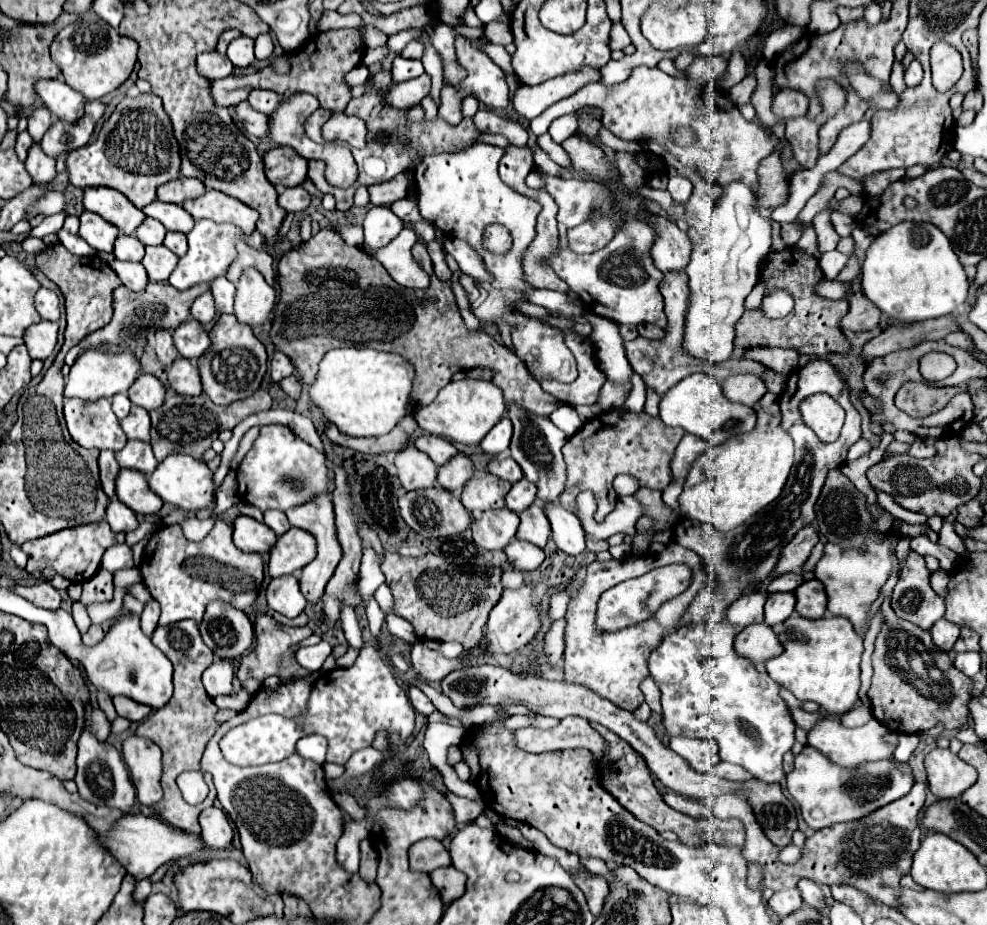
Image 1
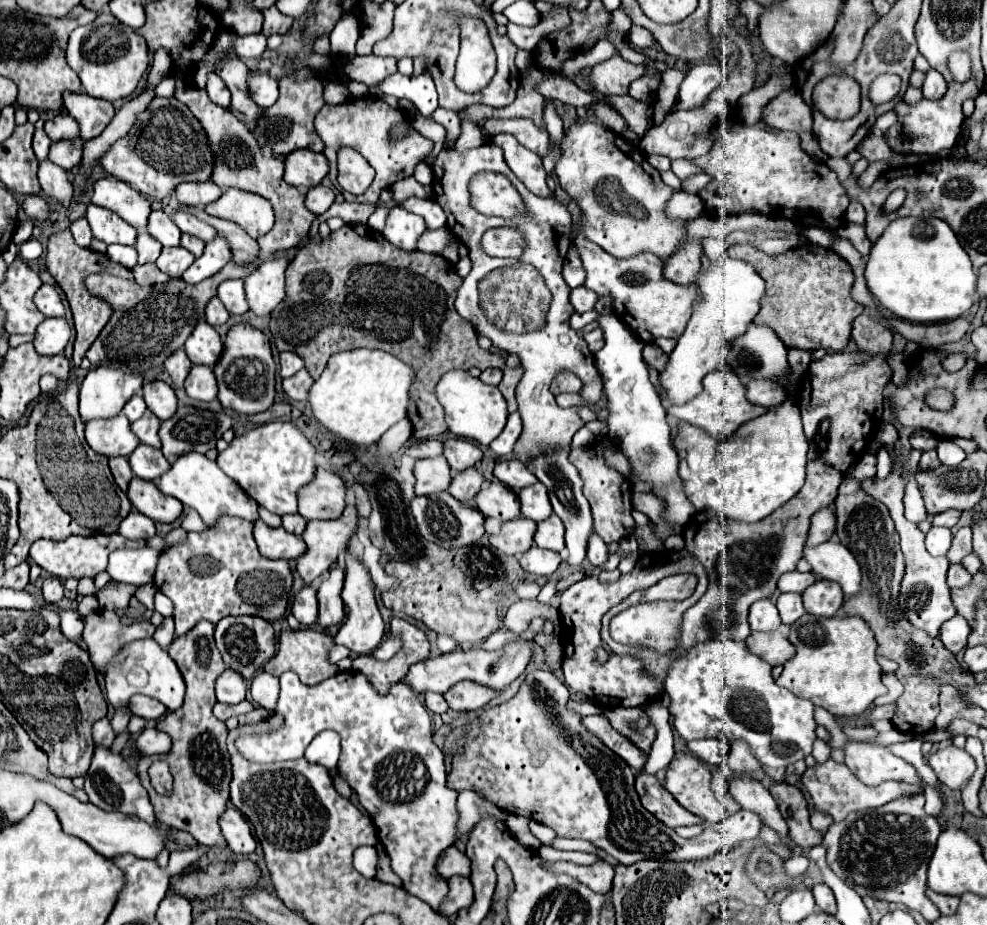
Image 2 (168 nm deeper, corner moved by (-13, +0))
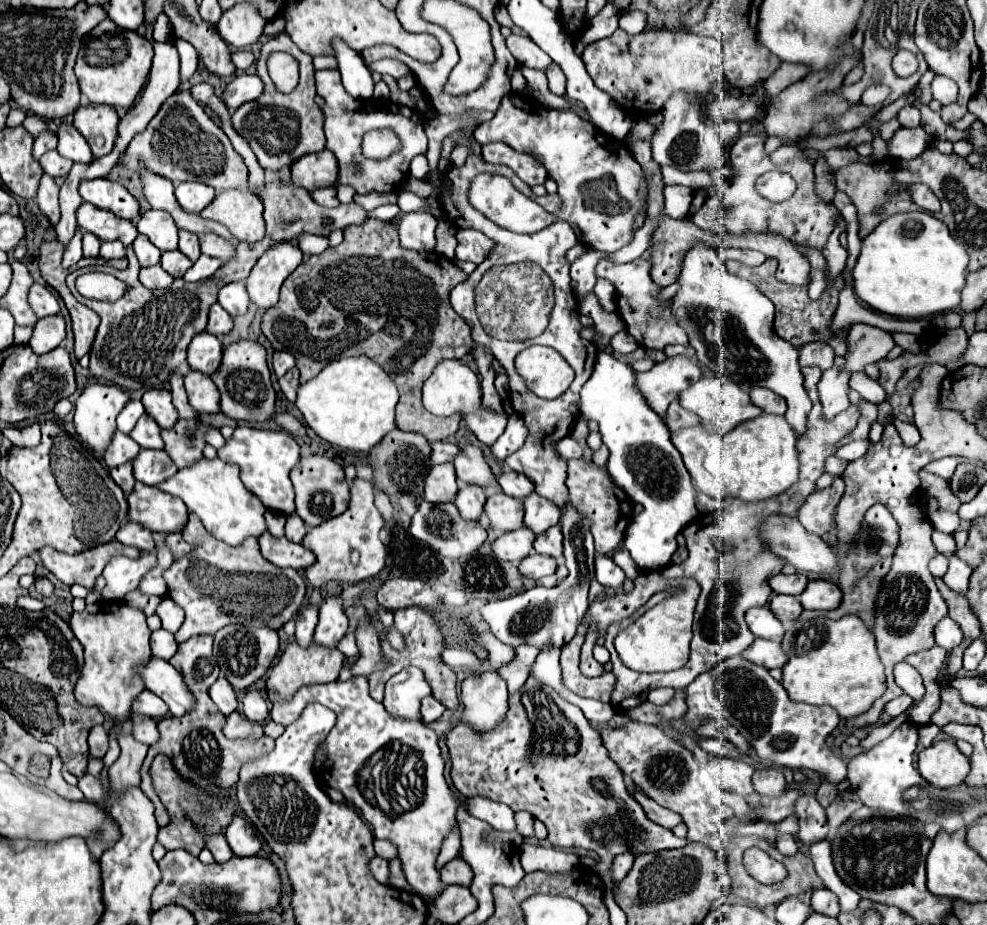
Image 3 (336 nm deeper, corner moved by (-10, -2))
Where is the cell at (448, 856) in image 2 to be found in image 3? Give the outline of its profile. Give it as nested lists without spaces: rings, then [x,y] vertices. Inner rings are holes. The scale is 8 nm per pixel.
[[[455,857],[453,861],[449,861],[441,869],[441,881],[445,885],[463,885],[463,887],[469,887],[471,881],[473,881],[473,871],[471,871],[471,867],[461,857]]]

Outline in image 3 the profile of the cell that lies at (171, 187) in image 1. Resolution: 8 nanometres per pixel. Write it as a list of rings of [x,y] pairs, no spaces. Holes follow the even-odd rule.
[[[179,183],[175,189],[175,197],[185,211],[201,213],[215,199],[215,189],[199,183]]]

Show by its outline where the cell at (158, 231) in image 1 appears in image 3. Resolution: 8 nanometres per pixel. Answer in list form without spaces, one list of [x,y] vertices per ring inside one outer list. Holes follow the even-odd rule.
[[[149,209],[141,215],[137,223],[139,233],[147,235],[153,245],[161,251],[173,251],[177,249],[177,225],[173,217],[167,211]]]

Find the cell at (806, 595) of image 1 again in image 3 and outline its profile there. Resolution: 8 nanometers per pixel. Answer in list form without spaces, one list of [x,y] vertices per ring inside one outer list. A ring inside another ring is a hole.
[[[813,579],[799,595],[803,609],[835,609],[841,603],[841,589],[825,579]]]

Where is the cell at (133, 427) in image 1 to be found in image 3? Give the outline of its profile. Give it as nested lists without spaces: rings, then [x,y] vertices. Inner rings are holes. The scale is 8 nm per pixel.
[[[141,415],[131,439],[135,439],[143,449],[163,449],[163,439],[161,439],[161,427],[149,417],[149,415]]]

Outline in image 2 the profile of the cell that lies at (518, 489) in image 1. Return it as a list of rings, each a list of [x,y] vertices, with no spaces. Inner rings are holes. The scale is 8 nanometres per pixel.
[[[534,483],[530,487],[524,487],[520,491],[520,503],[522,503],[522,515],[532,521],[542,521],[552,515],[550,501],[546,499],[546,487],[542,483]]]

